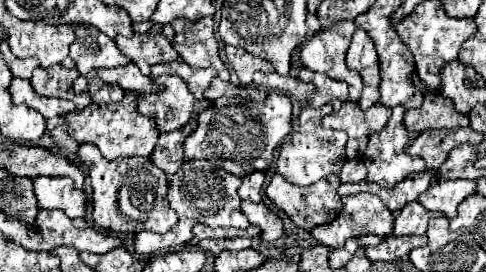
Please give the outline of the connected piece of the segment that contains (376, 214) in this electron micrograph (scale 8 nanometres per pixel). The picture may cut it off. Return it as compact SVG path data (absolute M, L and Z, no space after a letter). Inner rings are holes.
M371 193L343 197L343 207L341 207L341 213L335 217L335 221L331 221L329 225L317 225L317 229L311 229L311 235L317 239L317 243L333 247L333 249L339 249L351 237L369 235L369 233L379 237L389 237L393 233L391 211L383 205L383 201L377 195L371 195Z

